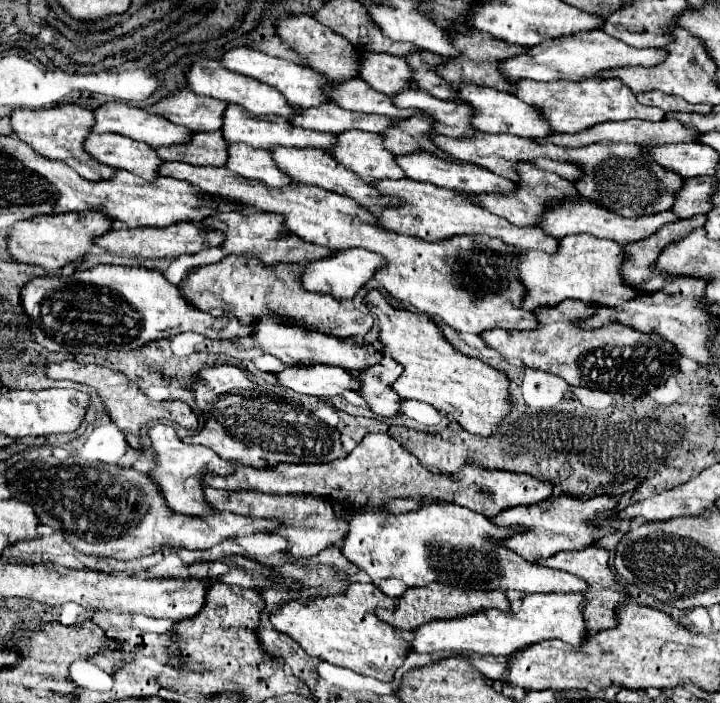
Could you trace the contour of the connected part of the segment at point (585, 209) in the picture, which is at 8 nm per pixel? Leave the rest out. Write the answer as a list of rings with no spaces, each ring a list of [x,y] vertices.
[[[575,198],[575,202],[559,202],[543,214],[543,222],[537,222],[535,226],[541,228],[545,234],[551,234],[553,238],[563,238],[567,234],[591,234],[595,238],[609,238],[619,244],[623,242],[635,242],[641,238],[647,238],[653,234],[657,228],[661,228],[667,222],[677,220],[673,212],[659,212],[659,214],[649,214],[643,218],[623,218],[621,214],[611,214],[611,210],[605,210],[605,206],[595,206],[595,202],[587,202],[585,198]]]

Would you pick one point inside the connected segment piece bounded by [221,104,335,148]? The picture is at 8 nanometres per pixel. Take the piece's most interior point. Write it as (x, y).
(238, 125)

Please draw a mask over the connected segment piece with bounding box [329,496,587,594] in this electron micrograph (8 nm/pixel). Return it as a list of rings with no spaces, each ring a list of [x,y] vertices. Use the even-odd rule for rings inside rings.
[[[347,496],[345,498],[329,498],[335,510],[335,516],[345,520],[349,526],[347,536],[341,542],[343,556],[355,564],[357,568],[365,570],[371,578],[399,578],[407,586],[427,586],[433,580],[447,582],[451,586],[463,590],[519,590],[519,592],[581,592],[587,584],[573,574],[553,570],[547,566],[531,564],[519,558],[515,552],[507,550],[505,546],[497,544],[503,538],[511,536],[515,530],[499,528],[491,524],[483,514],[467,510],[459,504],[451,502],[421,502],[417,510],[391,514],[385,506],[375,506],[373,502],[367,504],[353,504]]]

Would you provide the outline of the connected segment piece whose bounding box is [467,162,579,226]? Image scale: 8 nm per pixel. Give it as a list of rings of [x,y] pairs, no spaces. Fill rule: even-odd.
[[[521,162],[515,168],[519,170],[519,182],[515,182],[515,194],[507,194],[505,196],[505,194],[471,194],[471,192],[467,192],[467,198],[471,198],[471,202],[479,202],[483,208],[491,210],[493,214],[507,218],[515,226],[533,226],[537,222],[537,216],[543,212],[545,204],[551,198],[579,196],[575,186],[571,186],[569,180],[563,180],[557,174],[537,170],[535,166],[531,166],[527,162]]]

